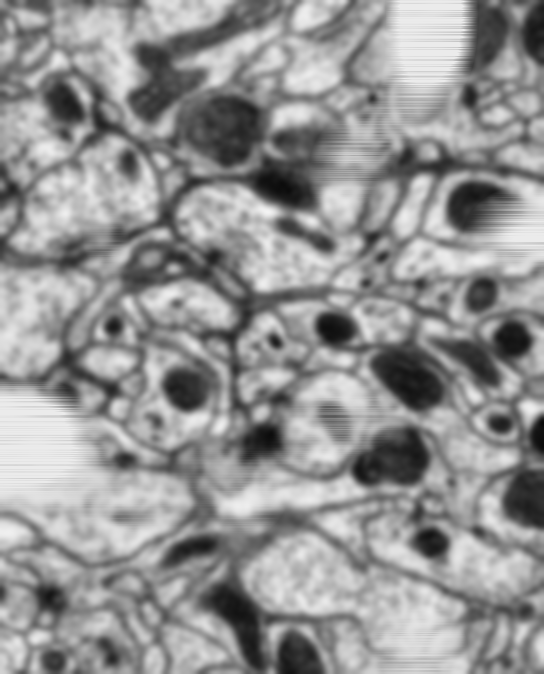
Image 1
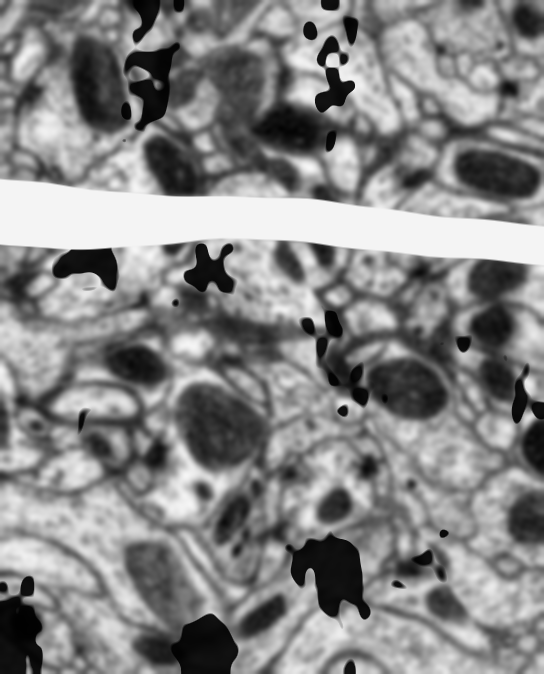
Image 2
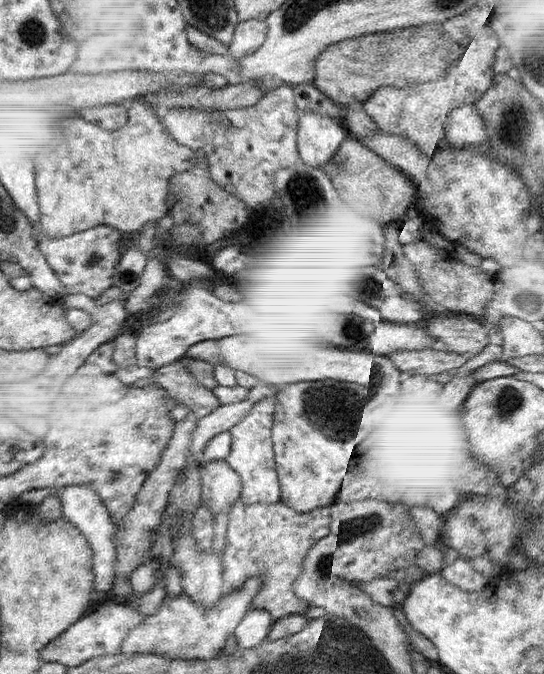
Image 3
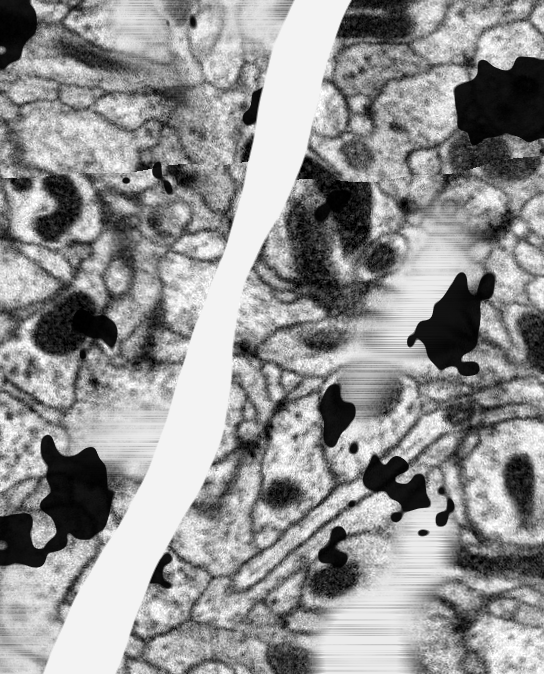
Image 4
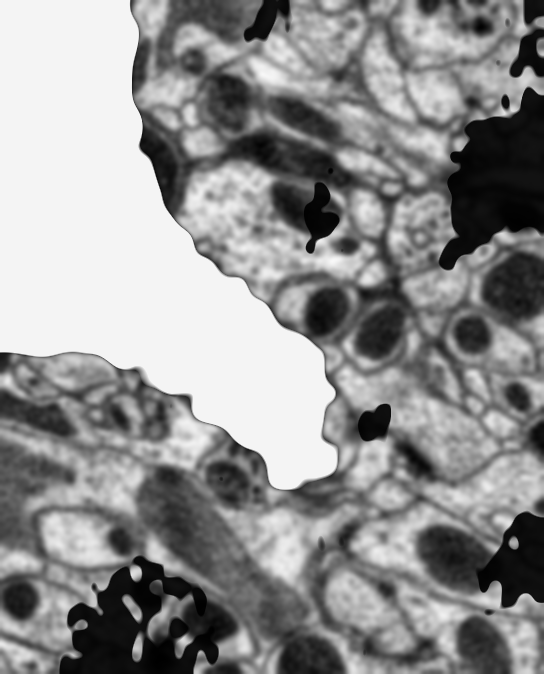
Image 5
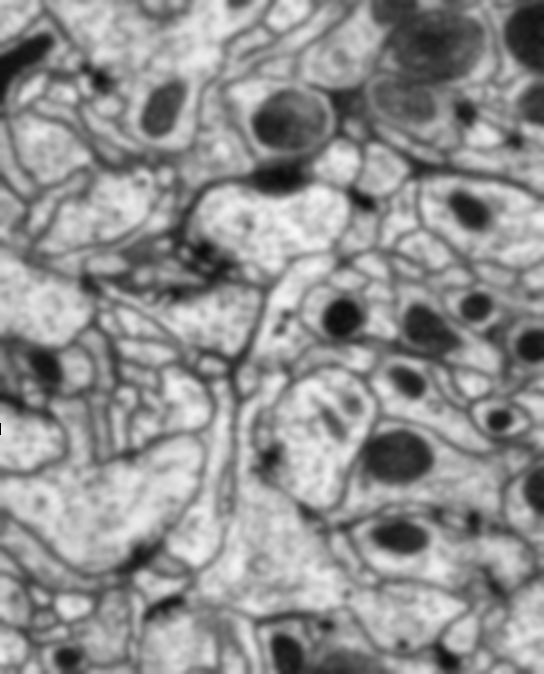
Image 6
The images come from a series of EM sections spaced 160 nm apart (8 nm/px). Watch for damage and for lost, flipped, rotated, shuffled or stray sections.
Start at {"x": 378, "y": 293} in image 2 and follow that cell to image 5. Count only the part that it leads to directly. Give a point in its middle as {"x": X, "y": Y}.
{"x": 431, "y": 211}

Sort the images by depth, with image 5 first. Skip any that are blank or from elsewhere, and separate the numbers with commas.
5, 2, 1, 6, 3, 4

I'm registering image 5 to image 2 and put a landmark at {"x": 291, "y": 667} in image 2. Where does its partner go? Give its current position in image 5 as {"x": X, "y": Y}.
{"x": 296, "y": 604}

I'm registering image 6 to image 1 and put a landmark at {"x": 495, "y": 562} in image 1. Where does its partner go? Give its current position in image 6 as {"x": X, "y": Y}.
{"x": 507, "y": 556}

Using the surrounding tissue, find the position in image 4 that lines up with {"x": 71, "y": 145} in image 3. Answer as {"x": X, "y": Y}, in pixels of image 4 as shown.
{"x": 32, "y": 113}

